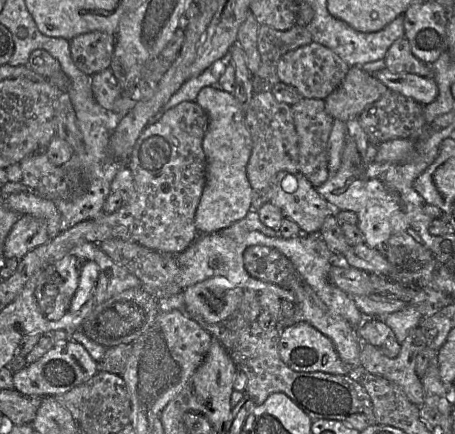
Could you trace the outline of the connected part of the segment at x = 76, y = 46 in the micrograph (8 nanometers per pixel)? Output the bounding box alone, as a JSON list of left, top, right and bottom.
[70,31,116,76]

